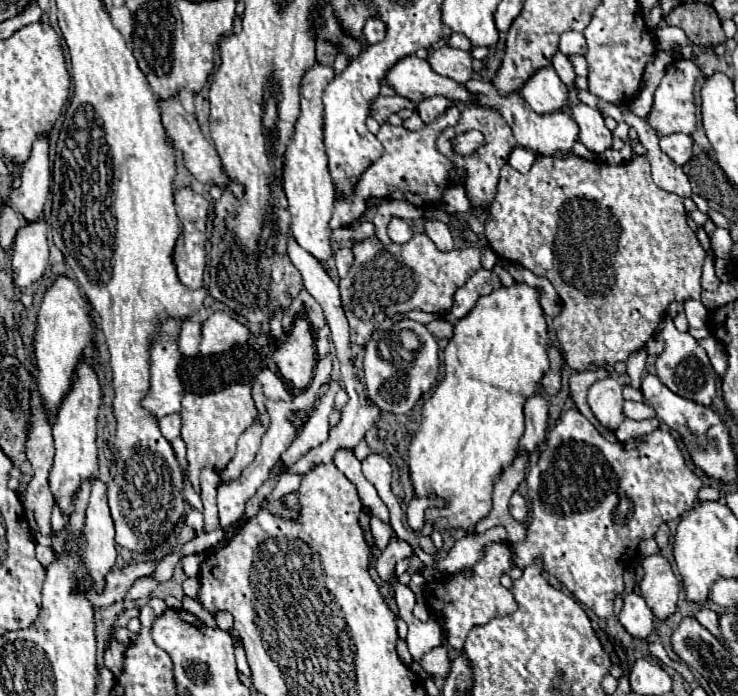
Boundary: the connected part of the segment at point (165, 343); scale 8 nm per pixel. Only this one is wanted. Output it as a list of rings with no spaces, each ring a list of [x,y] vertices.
[[[171,318],[171,320],[163,322],[161,330],[157,332],[157,336],[151,342],[151,388],[149,388],[147,398],[143,398],[143,406],[147,410],[151,410],[151,414],[155,414],[157,418],[163,418],[167,414],[181,410],[183,386],[181,386],[179,376],[177,376],[177,364],[181,360],[181,352],[177,348],[179,330],[181,330],[181,322]]]

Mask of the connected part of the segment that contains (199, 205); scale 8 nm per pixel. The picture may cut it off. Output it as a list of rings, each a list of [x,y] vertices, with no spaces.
[[[183,188],[175,192],[175,206],[177,206],[177,216],[181,220],[181,236],[175,244],[175,266],[177,266],[177,276],[187,288],[201,288],[203,286],[203,270],[205,270],[205,224],[207,224],[207,214],[211,210],[209,202],[201,196],[195,194],[191,188]]]

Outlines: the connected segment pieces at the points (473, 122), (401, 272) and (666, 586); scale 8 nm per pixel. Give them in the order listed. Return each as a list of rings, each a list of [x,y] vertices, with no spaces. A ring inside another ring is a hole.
[[[467,106],[463,108],[461,112],[461,120],[457,126],[453,128],[447,128],[439,140],[437,140],[437,146],[439,146],[439,152],[445,154],[447,158],[453,160],[455,166],[463,166],[467,170],[467,178],[465,178],[465,188],[467,188],[467,194],[473,202],[473,208],[487,208],[491,204],[491,198],[495,198],[495,190],[497,190],[497,180],[499,180],[499,170],[503,164],[507,164],[507,158],[511,154],[511,150],[517,146],[515,138],[513,138],[513,132],[509,128],[509,124],[503,120],[503,116],[495,110],[495,108],[489,108],[489,106]],[[469,130],[479,130],[483,136],[485,136],[485,144],[481,150],[473,152],[471,156],[459,156],[453,152],[453,136],[459,136],[459,134],[465,134]]]
[[[413,234],[407,244],[385,246],[377,238],[353,244],[353,266],[347,278],[343,278],[339,284],[343,308],[351,326],[351,340],[355,344],[365,344],[371,338],[373,328],[397,312],[419,308],[445,316],[453,306],[455,290],[481,268],[481,252],[487,248],[489,246],[469,246],[461,250],[439,252],[427,234]]]
[[[651,554],[643,558],[645,578],[641,580],[641,596],[651,606],[655,618],[669,618],[677,610],[679,580],[671,570],[669,560],[663,554]]]

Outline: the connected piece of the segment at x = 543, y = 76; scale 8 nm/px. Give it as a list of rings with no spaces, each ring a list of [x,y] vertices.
[[[549,66],[529,78],[529,82],[521,88],[521,96],[537,114],[555,114],[567,108],[569,90],[563,82],[559,82],[559,76]]]

